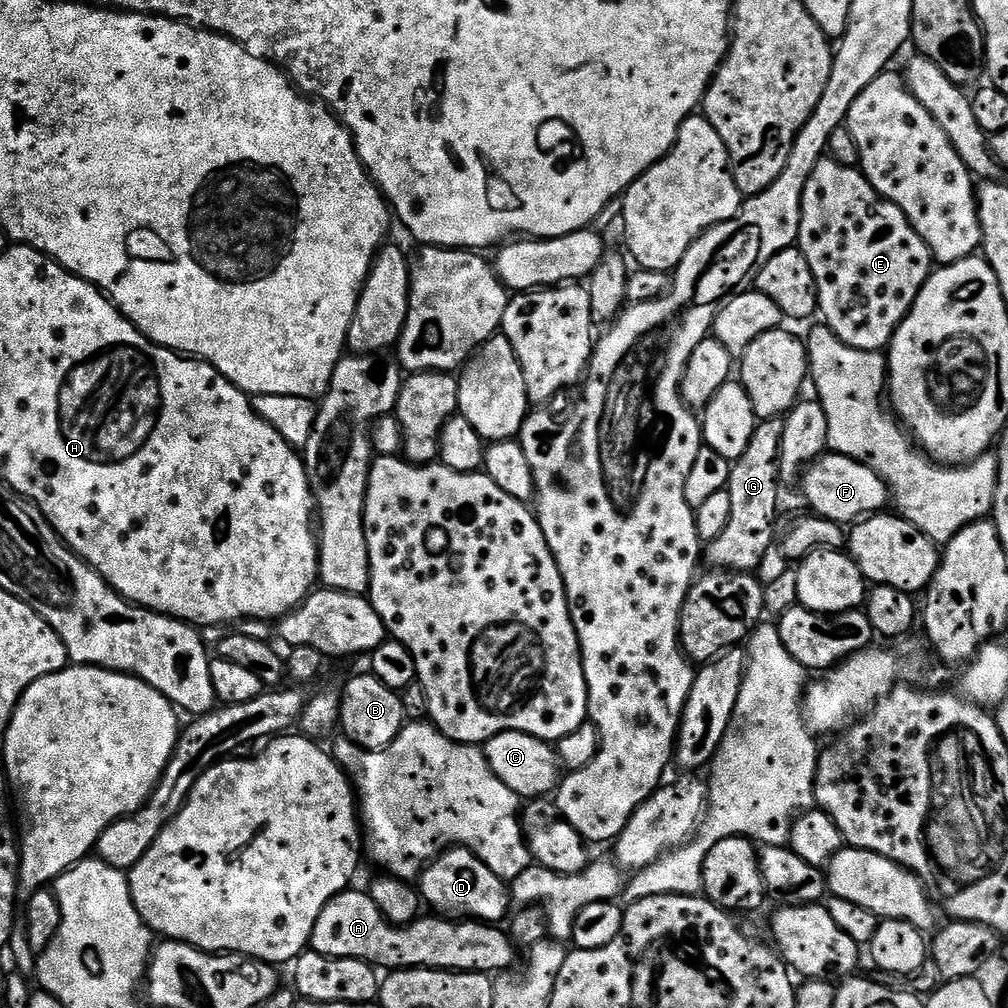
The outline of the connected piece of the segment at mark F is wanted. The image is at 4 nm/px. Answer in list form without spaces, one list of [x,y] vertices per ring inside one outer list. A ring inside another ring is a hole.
[[[825,454],[812,461],[802,473],[804,496],[815,515],[833,520],[841,526],[851,525],[861,518],[874,516],[889,507],[888,487],[878,473],[870,466],[862,466],[862,462],[854,462],[854,458],[846,458],[835,454]]]

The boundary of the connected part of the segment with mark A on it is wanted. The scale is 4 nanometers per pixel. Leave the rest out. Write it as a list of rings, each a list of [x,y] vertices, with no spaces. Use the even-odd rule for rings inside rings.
[[[345,890],[330,901],[314,922],[311,951],[330,958],[358,958],[380,970],[443,968],[453,972],[507,973],[516,960],[517,945],[500,926],[457,922],[452,918],[424,920],[397,926],[385,920],[367,891]]]

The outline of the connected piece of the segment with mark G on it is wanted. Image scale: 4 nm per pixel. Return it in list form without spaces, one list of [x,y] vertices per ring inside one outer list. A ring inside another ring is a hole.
[[[783,419],[779,420],[762,420],[759,421],[754,430],[754,435],[751,436],[750,442],[746,446],[745,452],[742,453],[742,458],[732,461],[732,469],[730,470],[730,478],[728,479],[727,492],[730,494],[730,523],[726,526],[726,530],[722,530],[722,534],[718,534],[718,538],[707,541],[706,544],[706,560],[712,563],[711,567],[716,570],[727,570],[729,572],[750,572],[755,573],[756,567],[763,562],[768,556],[768,551],[772,548],[772,543],[777,543],[778,532],[776,536],[776,507],[780,504],[780,487],[782,481],[780,478],[780,443],[782,442],[782,430],[784,429]]]

